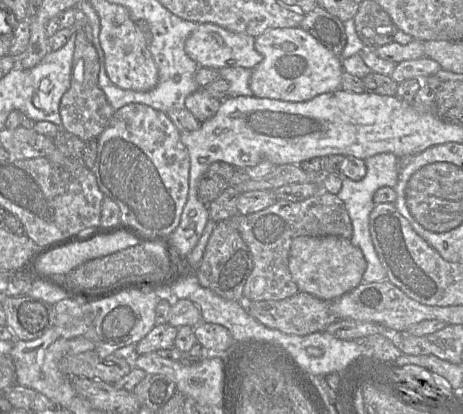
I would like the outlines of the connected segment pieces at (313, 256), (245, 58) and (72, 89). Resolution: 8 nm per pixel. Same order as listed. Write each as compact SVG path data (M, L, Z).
M338 236L297 237L290 247L289 271L299 292L324 301L334 301L362 283L367 262L360 248L349 239Z
M203 23L189 35L185 41L186 53L199 65L214 69L227 67L256 68L263 56L255 49L255 37L229 31L217 24Z
M79 10L79 21L74 24L76 26L76 41L70 86L60 100L59 113L64 130L83 141L88 141L92 138L98 138L105 130L114 114L114 110L108 102L105 93L98 85L98 54L91 40L88 40L84 32L83 19L85 19L85 15Z

